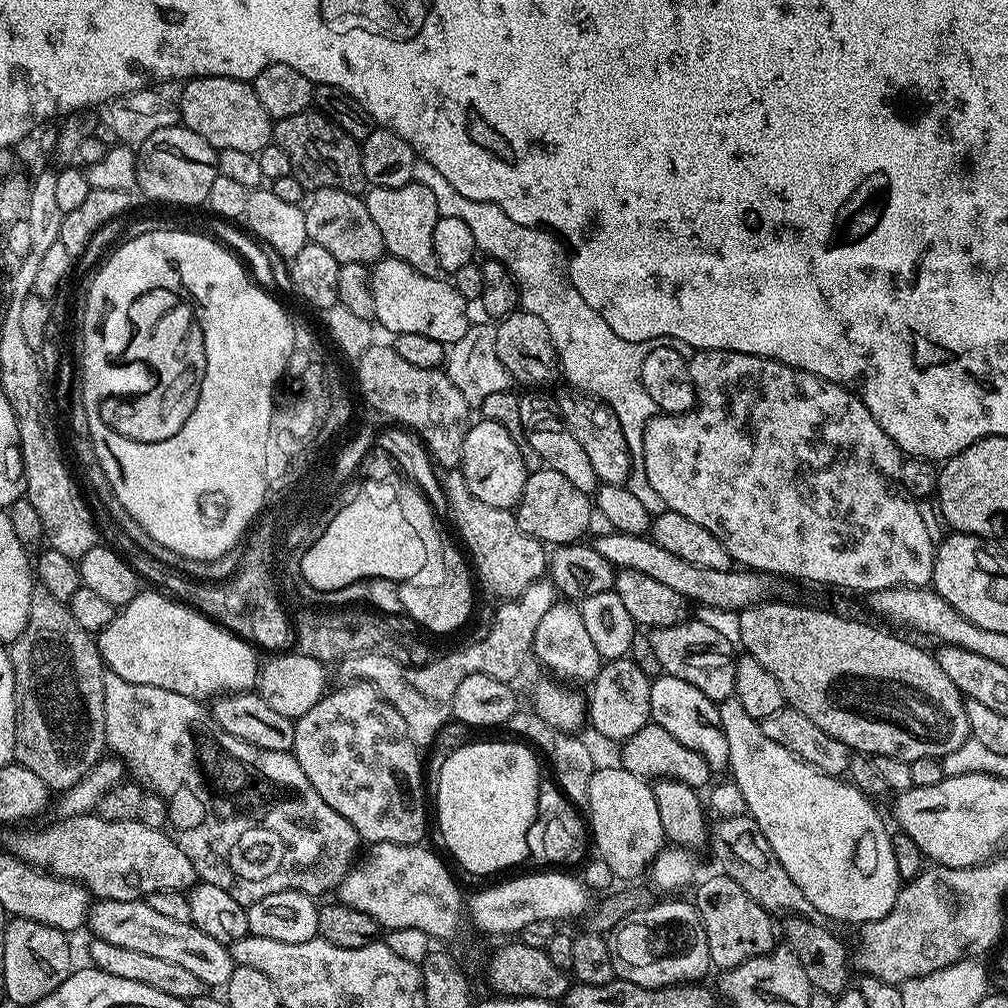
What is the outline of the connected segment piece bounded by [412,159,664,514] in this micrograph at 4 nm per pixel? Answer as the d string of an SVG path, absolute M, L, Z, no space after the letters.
M417 159L414 166L413 181L434 193L434 202L438 202L441 216L462 218L470 231L474 233L477 249L485 257L502 262L520 286L520 308L530 314L538 314L550 330L551 345L556 349L559 367L564 367L565 380L577 391L592 395L603 401L623 423L624 437L632 455L630 487L632 493L646 506L650 514L664 508L662 498L652 491L645 478L644 470L644 433L645 423L657 415L658 408L652 398L644 391L641 376L642 354L632 340L618 337L607 325L606 320L595 312L578 293L577 288L568 279L566 249L551 232L543 228L531 228L514 222L497 204L478 202L458 194L430 162Z

